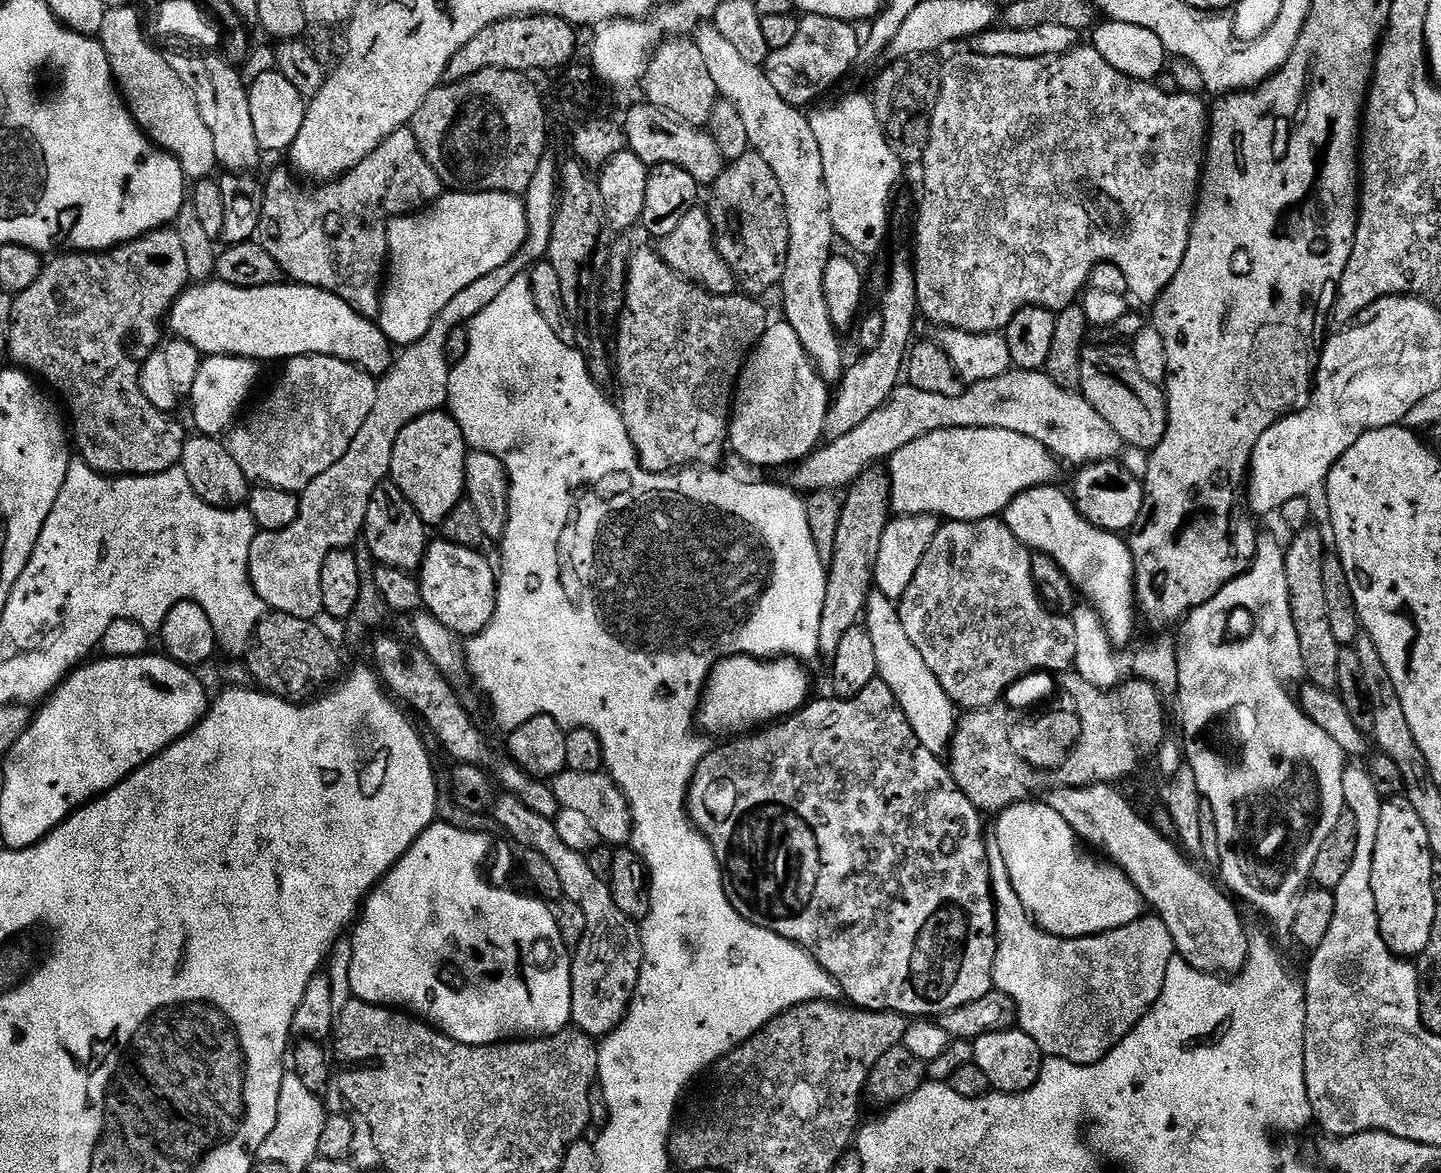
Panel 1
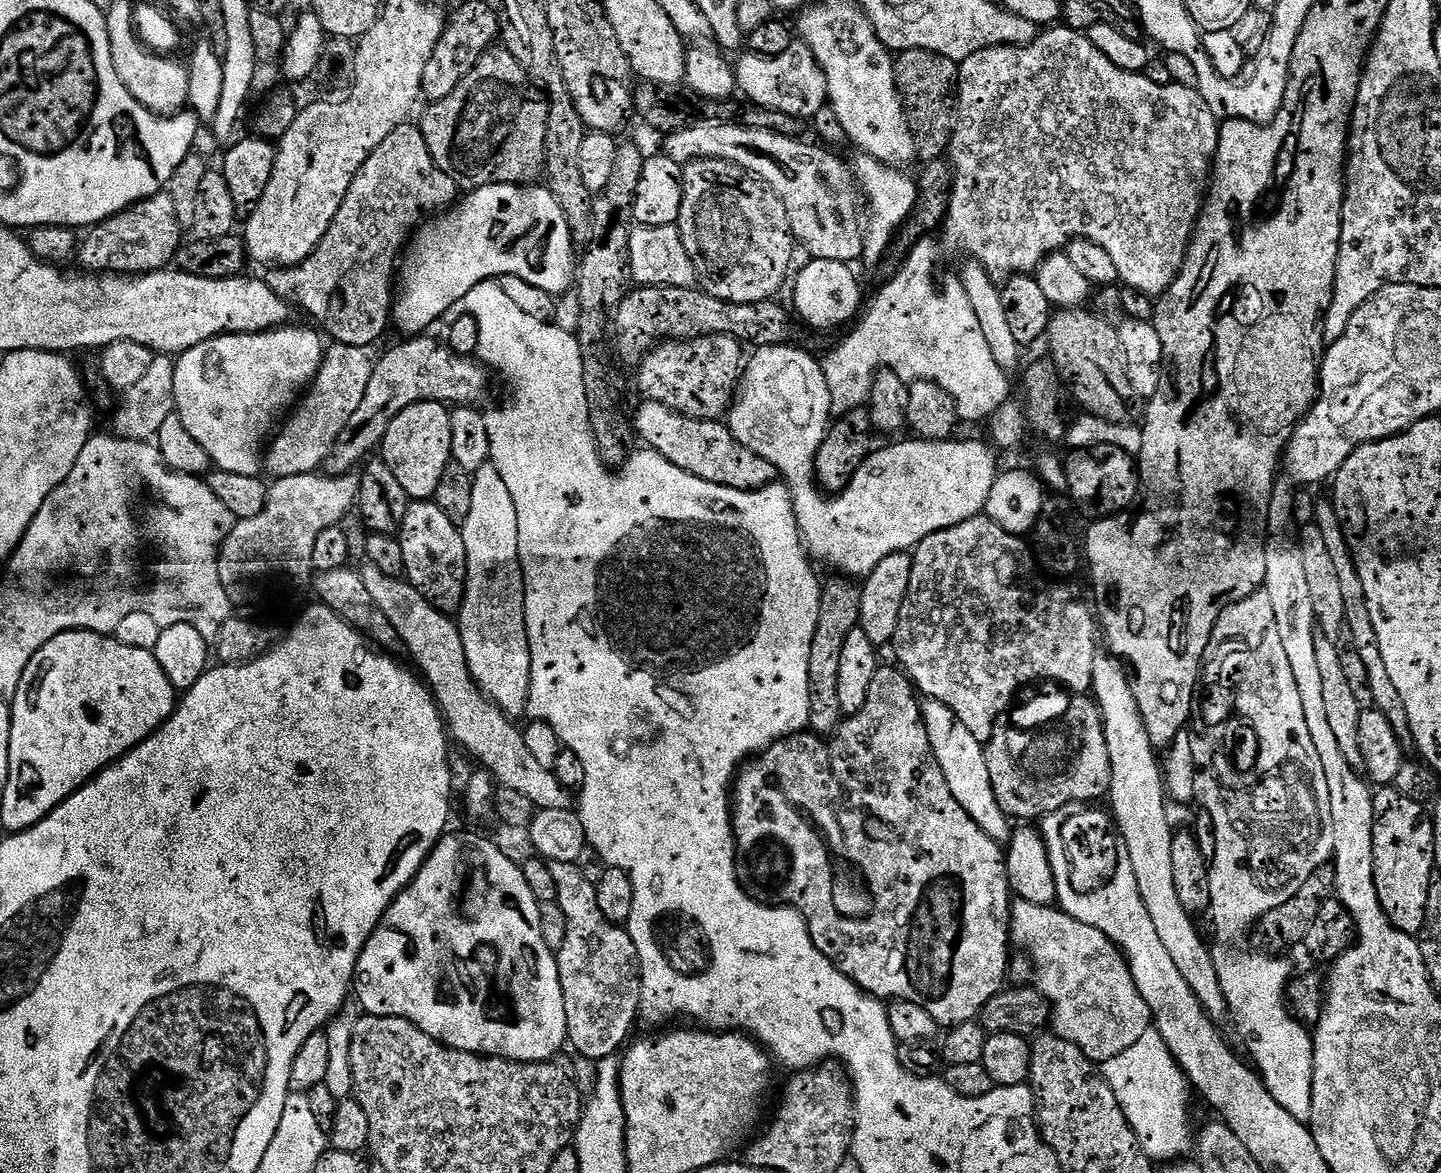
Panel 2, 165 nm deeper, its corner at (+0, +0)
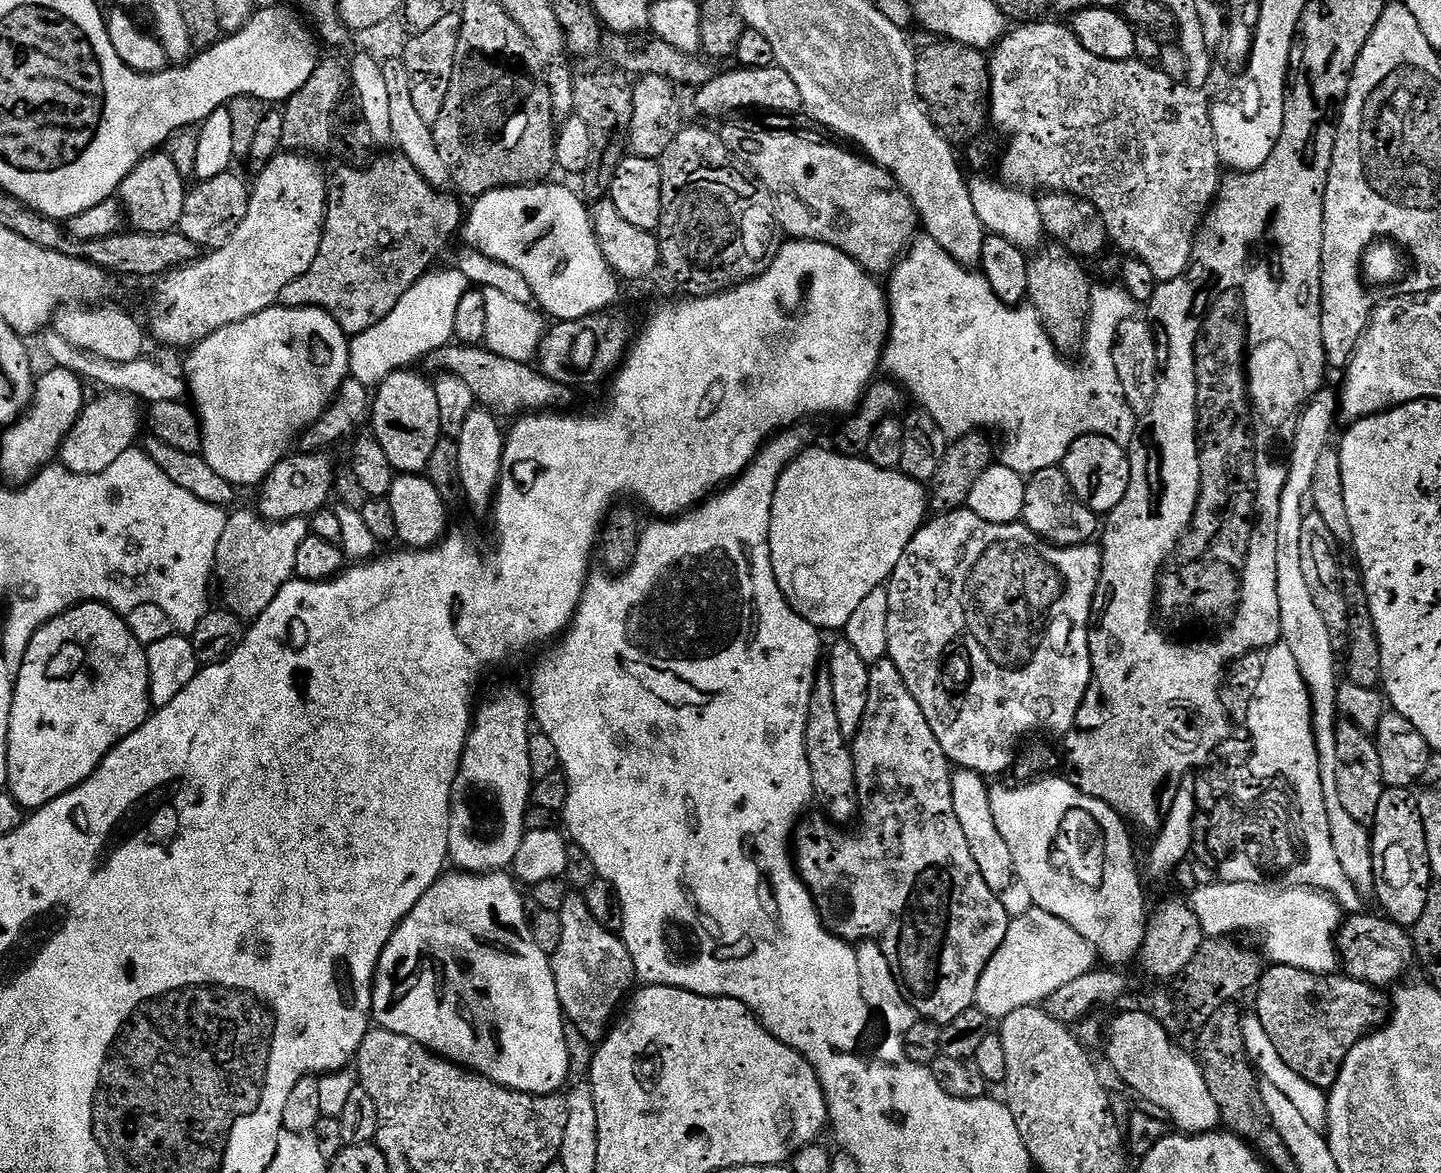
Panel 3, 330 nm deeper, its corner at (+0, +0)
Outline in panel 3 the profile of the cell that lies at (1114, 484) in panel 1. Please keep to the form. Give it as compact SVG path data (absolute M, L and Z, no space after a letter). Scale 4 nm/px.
M1083 436L1075 440L1070 446L1070 450L1064 455L1062 467L1066 478L1070 482L1072 492L1083 504L1097 514L1107 514L1112 512L1126 498L1126 490L1132 481L1132 462L1125 445L1114 442L1105 436Z

